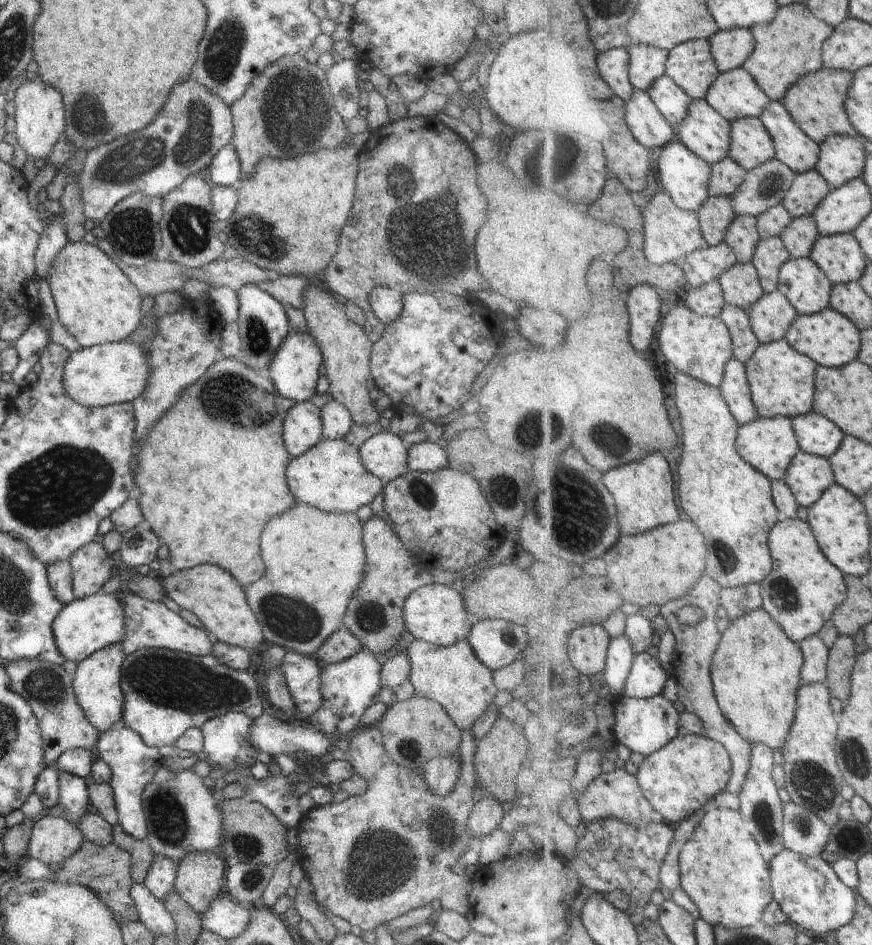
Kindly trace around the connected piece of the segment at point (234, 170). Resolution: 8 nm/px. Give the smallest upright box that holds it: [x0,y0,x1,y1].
[208,143,243,187]

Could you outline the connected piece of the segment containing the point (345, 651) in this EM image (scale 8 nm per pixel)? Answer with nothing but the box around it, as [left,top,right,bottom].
[315,624,362,664]

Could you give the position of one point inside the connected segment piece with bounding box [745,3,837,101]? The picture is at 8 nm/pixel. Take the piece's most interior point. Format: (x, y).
(793, 43)

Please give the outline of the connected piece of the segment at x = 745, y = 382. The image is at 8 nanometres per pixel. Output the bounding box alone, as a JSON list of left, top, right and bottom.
[722,356,760,425]

